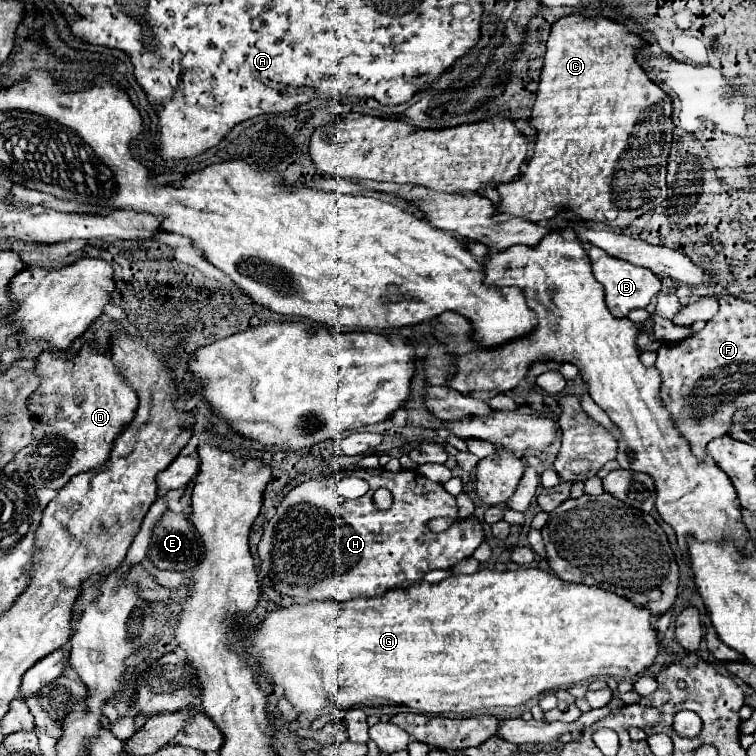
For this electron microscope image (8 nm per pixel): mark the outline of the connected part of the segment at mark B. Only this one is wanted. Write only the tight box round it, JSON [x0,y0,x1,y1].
[588,248,660,318]

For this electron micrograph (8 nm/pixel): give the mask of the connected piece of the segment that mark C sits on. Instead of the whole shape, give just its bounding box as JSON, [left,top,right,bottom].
[494,14,672,230]

